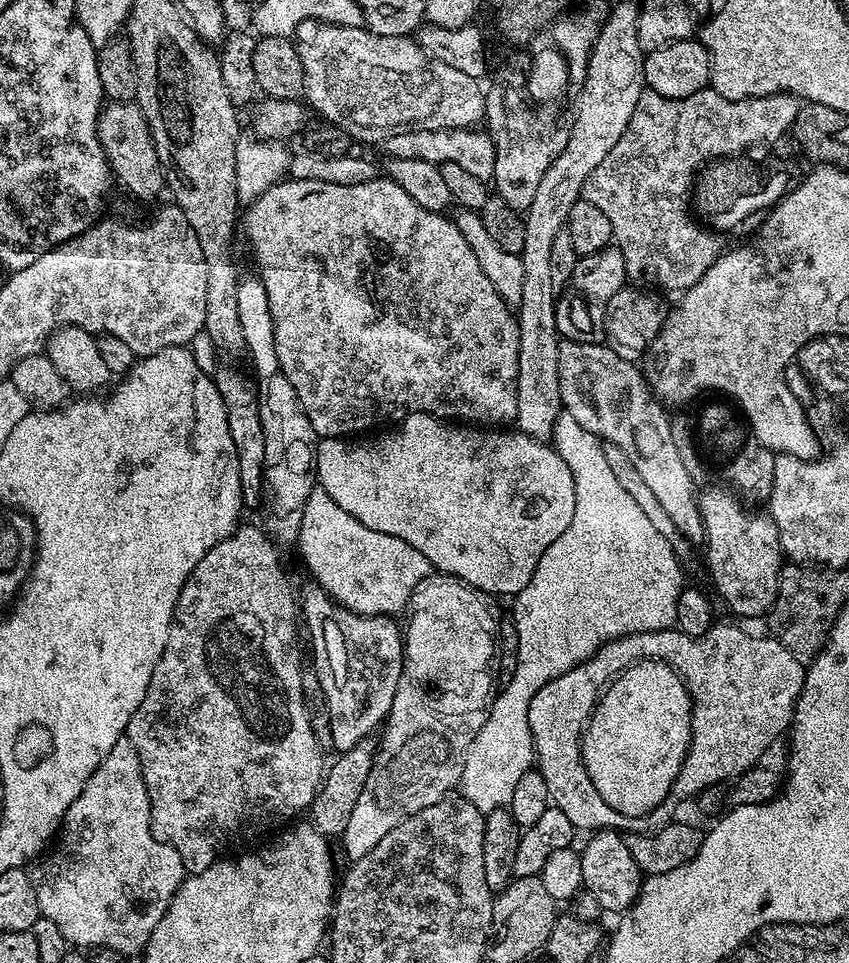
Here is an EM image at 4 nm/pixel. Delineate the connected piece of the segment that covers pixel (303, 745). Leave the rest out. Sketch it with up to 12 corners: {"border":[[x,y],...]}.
{"border":[[263,527],[190,574],[130,718],[185,873],[326,771]]}

